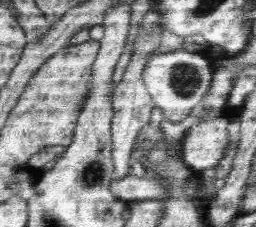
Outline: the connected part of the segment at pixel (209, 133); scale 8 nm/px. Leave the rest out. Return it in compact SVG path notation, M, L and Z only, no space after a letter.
M220 116L196 123L183 138L181 159L196 172L210 172L223 158L228 140L228 124L232 117Z

